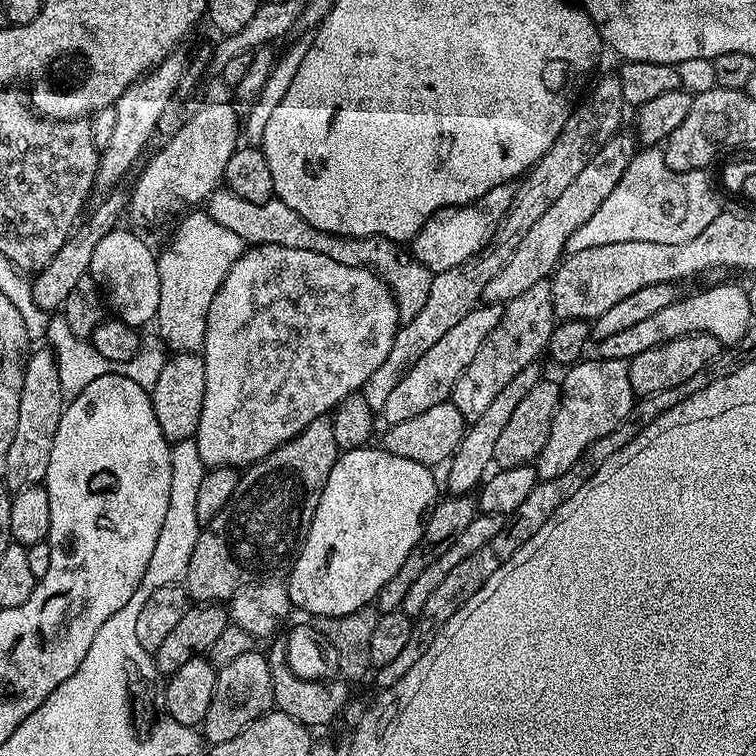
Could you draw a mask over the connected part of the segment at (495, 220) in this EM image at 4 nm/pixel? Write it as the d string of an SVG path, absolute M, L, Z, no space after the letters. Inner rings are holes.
M515 183L494 186L482 198L469 204L459 204L457 208L444 208L433 214L418 230L418 234L410 241L410 252L419 264L424 264L432 273L445 272L478 254L491 242L500 228L500 223L512 209L516 201Z

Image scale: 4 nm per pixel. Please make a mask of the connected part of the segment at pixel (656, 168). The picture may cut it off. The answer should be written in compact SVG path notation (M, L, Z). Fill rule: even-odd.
M648 146L632 157L626 174L614 186L610 198L598 206L598 211L568 239L568 252L590 250L590 246L610 246L610 242L690 242L702 234L722 211L716 188L703 168L689 172L670 170L663 151Z

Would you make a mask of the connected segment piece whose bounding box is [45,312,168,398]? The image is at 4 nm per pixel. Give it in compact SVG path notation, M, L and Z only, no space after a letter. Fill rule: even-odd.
M60 312L49 317L45 339L52 342L50 346L56 355L62 392L68 398L77 396L86 386L90 386L90 383L94 382L95 379L108 373L116 373L120 377L130 378L132 382L150 392L155 382L157 382L168 357L165 347L159 341L154 340L154 342L145 341L141 343L138 354L134 358L130 358L128 362L114 362L108 358L103 358L102 355L93 350L91 341L78 337L70 330L66 318Z

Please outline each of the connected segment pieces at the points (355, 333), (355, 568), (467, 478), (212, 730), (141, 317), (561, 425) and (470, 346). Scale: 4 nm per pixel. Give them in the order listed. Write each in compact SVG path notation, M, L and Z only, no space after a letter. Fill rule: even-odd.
M258 244L245 247L242 255L234 262L234 266L230 266L208 311L206 338L202 349L206 366L206 394L202 398L202 418L198 422L198 430L194 437L201 462L208 468L243 469L266 458L278 446L290 442L299 432L306 430L306 426L310 426L314 418L328 416L347 395L361 391L370 374L374 374L374 370L378 370L382 362L386 362L386 354L390 354L390 346L394 346L396 329L400 325L395 298L371 267L344 266L334 262L326 254L315 253L312 250L291 249L290 246Z
M365 446L348 451L341 451L336 457L334 466L330 470L330 478L326 478L326 486L322 490L322 498L314 510L314 518L310 522L310 530L306 534L303 544L300 546L296 559L292 562L292 571L286 577L288 585L288 597L292 603L293 609L301 608L304 612L309 612L312 618L318 616L341 616L342 614L354 614L354 610L367 608L375 601L382 586L394 578L396 571L402 567L402 562L406 562L406 554L414 550L414 546L422 538L424 521L428 519L428 513L432 511L437 503L436 496L436 476L431 467L422 462L413 462L410 458L398 458L398 454L390 454L383 446Z
M534 363L526 366L526 370L518 370L518 374L514 374L511 382L495 396L494 402L490 402L490 407L467 425L462 442L456 447L456 452L447 465L447 468L449 467L447 491L451 495L462 496L473 493L489 475L493 467L494 445L497 444L510 414L514 414L514 409L518 407L518 402L522 402L523 396L542 378L540 367L539 363Z
M259 650L242 654L239 658L234 658L234 662L226 662L226 666L217 671L214 698L210 698L210 710L206 710L202 725L203 739L209 745L230 742L234 734L242 734L242 730L246 730L250 722L254 722L259 716L265 716L273 708L267 655Z
M118 226L106 238L94 246L94 258L90 258L88 271L98 282L106 304L114 311L115 319L126 322L134 329L143 329L143 324L151 325L156 319L158 298L160 297L160 279L158 278L157 253L140 236L127 232L124 226Z
M599 358L581 359L580 363L573 364L567 369L568 372L562 379L562 396L558 410L554 414L554 422L550 426L550 438L546 438L546 446L542 446L542 454L534 461L536 475L540 480L558 478L558 474L566 474L578 458L594 443L598 438L610 434L619 426L620 421L632 413L634 403L634 393L630 386L630 374L628 365L623 360L602 360Z
M481 302L470 310L470 314L463 316L443 338L438 338L438 342L434 342L434 346L430 346L430 350L426 350L426 354L422 354L422 358L418 358L418 362L414 362L414 366L410 366L406 374L402 374L402 382L398 382L398 386L394 386L393 392L386 398L386 406L382 409L383 423L389 425L406 422L410 418L418 418L418 414L431 410L433 406L445 403L451 397L454 382L462 378L466 366L470 366L474 359L474 354L478 354L482 342L486 342L490 330L494 330L494 326L502 322L503 313L503 304Z

